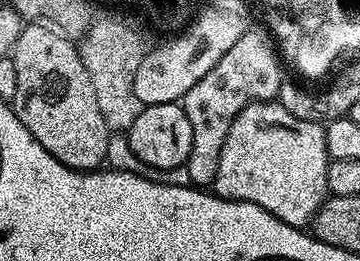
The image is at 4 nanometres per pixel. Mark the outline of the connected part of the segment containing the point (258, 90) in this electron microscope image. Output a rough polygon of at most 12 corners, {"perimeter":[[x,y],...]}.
{"perimeter":[[247,29],[180,105],[192,124],[186,167],[213,187],[232,120],[277,99],[284,66]]}

